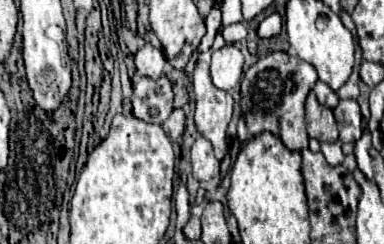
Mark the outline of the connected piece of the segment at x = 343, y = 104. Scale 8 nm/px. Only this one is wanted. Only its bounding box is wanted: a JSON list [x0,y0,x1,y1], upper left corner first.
[333,100,361,142]

